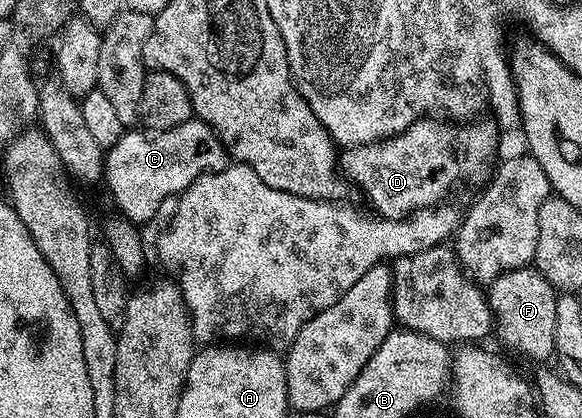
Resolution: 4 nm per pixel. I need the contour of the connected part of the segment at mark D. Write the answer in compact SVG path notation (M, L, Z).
M434 116L424 117L394 138L343 149L341 173L361 193L362 190L366 193L367 200L375 206L373 209L383 218L405 218L415 210L427 210L430 206L445 203L449 199L446 197L461 182L485 179L491 173L499 157L500 127L494 120L478 121L482 120L455 124Z

